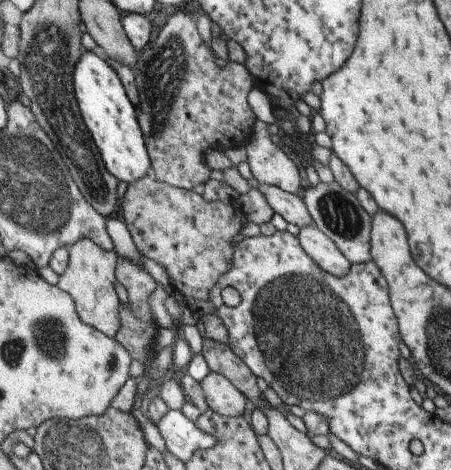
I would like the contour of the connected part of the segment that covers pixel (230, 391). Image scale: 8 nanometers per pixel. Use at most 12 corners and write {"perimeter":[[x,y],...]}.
{"perimeter":[[224,376],[199,384],[210,411],[243,414],[245,397]]}

